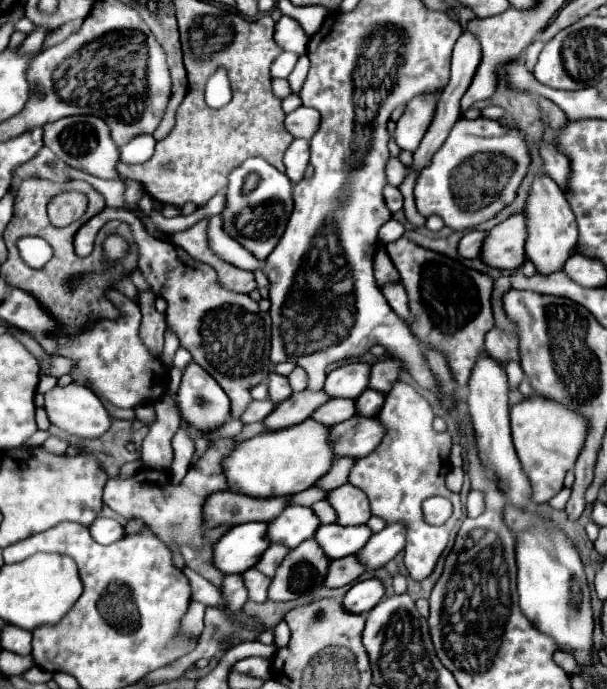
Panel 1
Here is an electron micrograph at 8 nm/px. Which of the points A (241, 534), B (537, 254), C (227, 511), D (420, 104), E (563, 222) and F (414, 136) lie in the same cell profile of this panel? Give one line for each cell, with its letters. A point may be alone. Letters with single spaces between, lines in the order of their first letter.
A
B E
C
D F

